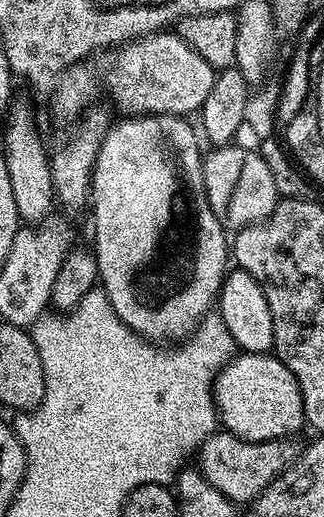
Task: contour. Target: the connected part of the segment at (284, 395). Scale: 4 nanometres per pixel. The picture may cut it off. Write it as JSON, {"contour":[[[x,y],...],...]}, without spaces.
{"contour":[[[240,352],[215,377],[215,412],[226,432],[246,441],[281,441],[304,428],[303,396],[297,379],[271,353]]]}

